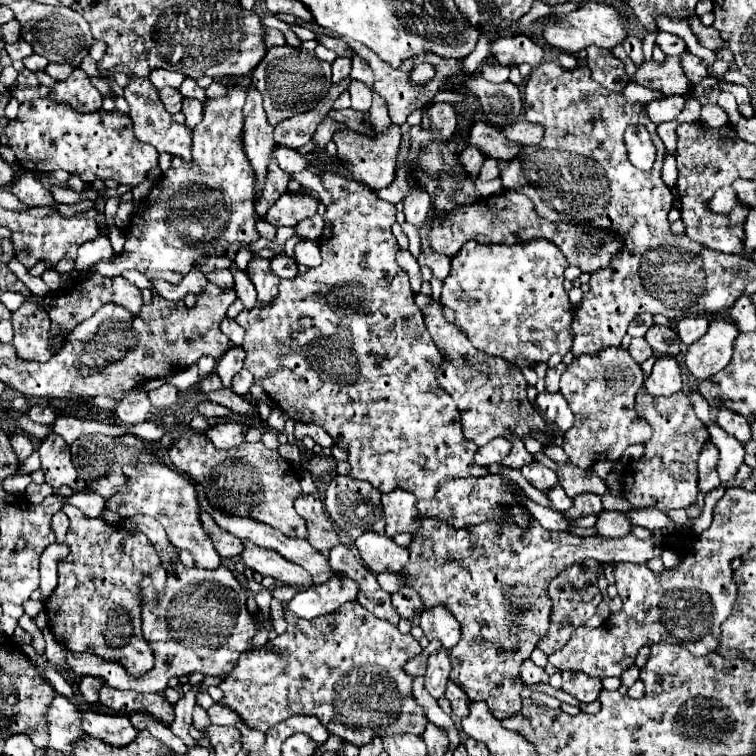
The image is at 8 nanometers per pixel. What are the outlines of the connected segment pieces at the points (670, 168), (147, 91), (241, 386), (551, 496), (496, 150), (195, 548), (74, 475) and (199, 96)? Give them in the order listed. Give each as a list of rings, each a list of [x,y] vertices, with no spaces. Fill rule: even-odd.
[[[666,152],[664,156],[664,166],[662,166],[662,180],[668,184],[668,188],[672,190],[672,196],[674,196],[674,206],[680,208],[680,198],[678,198],[678,192],[676,192],[676,158]]]
[[[130,76],[130,84],[124,88],[124,98],[130,106],[134,134],[140,142],[152,144],[158,152],[168,152],[172,156],[180,156],[184,160],[190,160],[190,150],[192,150],[190,128],[172,120],[172,116],[166,112],[166,108],[162,106],[162,102],[158,98],[158,88],[154,88],[154,84],[148,78]]]
[[[242,368],[242,370],[234,376],[234,382],[232,382],[232,392],[238,392],[240,396],[246,396],[252,384],[254,384],[252,374],[250,374],[246,368]]]
[[[556,486],[554,490],[548,492],[548,500],[552,502],[554,510],[558,510],[558,512],[566,512],[572,506],[572,500],[566,496],[566,492],[560,486]]]
[[[474,122],[468,136],[468,146],[482,148],[488,158],[510,162],[522,152],[522,144],[514,144],[504,136],[500,128],[494,128],[490,122]]]
[[[126,464],[124,474],[130,478],[130,490],[128,492],[118,492],[108,500],[108,510],[118,512],[124,518],[130,516],[152,516],[156,518],[170,542],[180,548],[180,550],[188,550],[194,558],[194,566],[196,568],[206,568],[206,570],[216,570],[220,566],[220,556],[218,552],[214,552],[214,546],[210,544],[210,536],[206,536],[206,530],[202,528],[200,520],[198,520],[198,498],[196,498],[196,490],[192,486],[190,480],[186,480],[186,476],[170,470],[166,464]]]
[[[58,434],[46,436],[38,448],[38,454],[40,454],[42,470],[46,476],[46,484],[50,484],[54,490],[58,490],[62,486],[68,486],[72,492],[86,490],[84,480],[78,476],[78,472],[72,464],[70,448],[62,436],[58,436]]]
[[[186,78],[186,80],[184,80],[184,84],[182,84],[178,90],[182,92],[182,96],[196,98],[196,100],[200,100],[200,102],[204,102],[204,100],[206,100],[206,90],[204,90],[204,88],[200,88],[200,86],[196,84],[196,80],[194,80],[194,78]]]

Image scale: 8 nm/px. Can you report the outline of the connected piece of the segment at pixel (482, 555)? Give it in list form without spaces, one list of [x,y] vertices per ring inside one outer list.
[[[420,516],[420,526],[414,530],[414,542],[410,544],[410,564],[404,572],[412,576],[410,588],[418,590],[422,596],[424,606],[444,604],[454,618],[462,626],[460,642],[450,650],[450,680],[458,684],[470,700],[486,700],[490,710],[498,720],[516,716],[522,710],[520,692],[524,682],[520,678],[520,664],[530,656],[536,648],[536,642],[546,634],[550,626],[550,596],[546,592],[546,584],[562,568],[578,562],[578,560],[600,560],[600,562],[636,562],[646,564],[652,558],[658,558],[664,550],[664,544],[656,542],[654,538],[636,538],[634,534],[618,536],[618,538],[582,538],[568,532],[550,532],[544,530],[538,520],[532,520],[532,528],[522,532],[516,524],[498,526],[494,520],[486,524],[468,526],[468,528],[454,528],[444,520]]]

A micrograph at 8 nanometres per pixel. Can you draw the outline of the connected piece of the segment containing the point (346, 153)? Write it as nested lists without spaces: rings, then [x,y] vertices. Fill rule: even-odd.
[[[396,124],[390,126],[388,134],[378,136],[376,140],[370,140],[366,136],[360,136],[346,128],[346,132],[336,132],[334,142],[338,146],[338,160],[340,164],[352,174],[352,178],[372,190],[382,190],[392,184],[394,180],[394,166],[396,166],[396,154],[400,148],[400,128]]]

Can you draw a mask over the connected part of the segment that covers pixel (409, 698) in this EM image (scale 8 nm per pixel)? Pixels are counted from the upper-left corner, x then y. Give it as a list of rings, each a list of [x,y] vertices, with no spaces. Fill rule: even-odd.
[[[357,601],[346,603],[336,612],[318,616],[314,620],[288,616],[288,630],[284,634],[280,634],[268,646],[254,652],[244,652],[238,658],[236,668],[220,684],[224,692],[220,702],[236,710],[248,726],[254,726],[262,732],[286,720],[288,716],[312,714],[326,726],[330,734],[338,734],[342,740],[356,746],[370,744],[374,736],[384,738],[408,732],[422,736],[428,718],[414,702],[414,678],[404,672],[404,664],[420,652],[422,646],[412,638],[412,634],[400,634],[394,624],[376,618]]]

